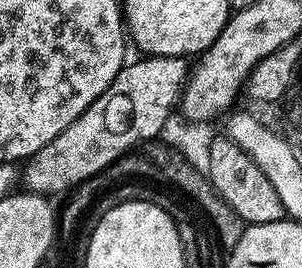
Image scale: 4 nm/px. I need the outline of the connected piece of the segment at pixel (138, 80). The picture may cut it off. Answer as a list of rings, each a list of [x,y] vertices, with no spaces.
[[[146,55],[135,65],[123,64],[114,82],[94,100],[102,111],[104,129],[112,133],[112,149],[119,149],[126,155],[138,140],[146,143],[157,138],[170,117],[170,107],[173,103],[175,106],[187,76],[188,61],[185,57]]]

